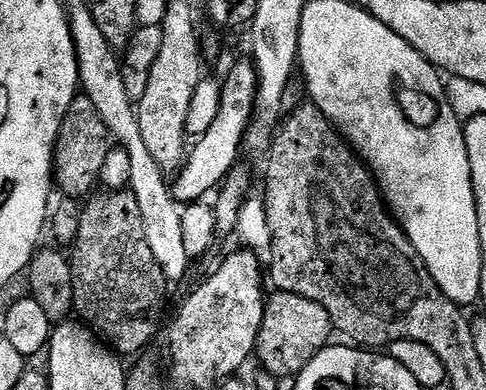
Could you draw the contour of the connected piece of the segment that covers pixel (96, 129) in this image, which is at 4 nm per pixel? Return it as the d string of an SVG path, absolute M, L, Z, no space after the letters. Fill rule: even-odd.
M84 96L74 98L71 108L67 108L67 116L63 116L63 124L59 128L59 136L53 149L53 177L56 189L61 189L60 193L67 198L88 199L101 181L103 164L110 149L111 135L95 104L91 104L91 100Z

